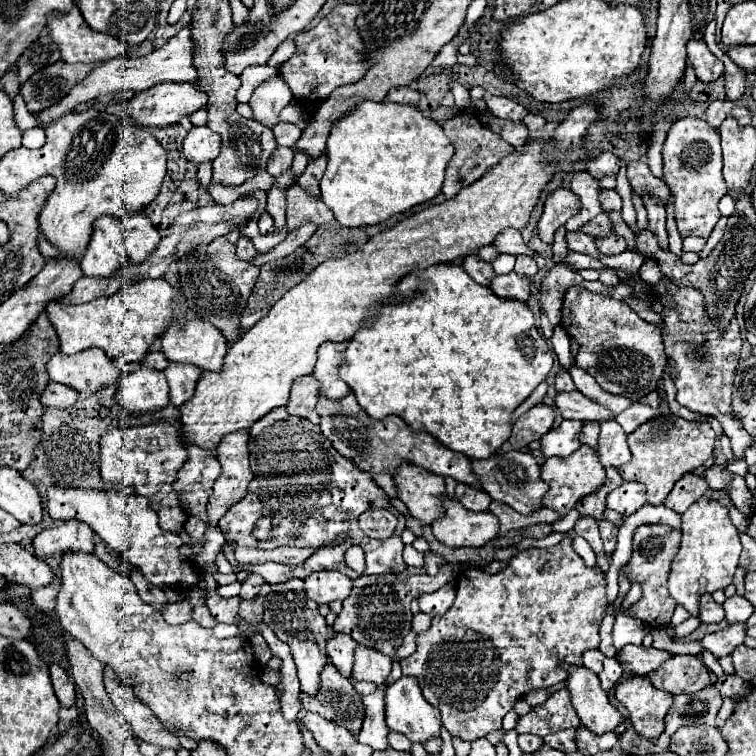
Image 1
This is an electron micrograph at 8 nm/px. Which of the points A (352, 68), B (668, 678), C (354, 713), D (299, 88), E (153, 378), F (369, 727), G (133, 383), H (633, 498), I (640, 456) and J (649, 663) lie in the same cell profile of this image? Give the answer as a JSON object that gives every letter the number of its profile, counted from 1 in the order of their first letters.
{"A":1,"B":2,"C":3,"D":1,"E":4,"F":5,"G":4,"H":6,"I":7,"J":8}

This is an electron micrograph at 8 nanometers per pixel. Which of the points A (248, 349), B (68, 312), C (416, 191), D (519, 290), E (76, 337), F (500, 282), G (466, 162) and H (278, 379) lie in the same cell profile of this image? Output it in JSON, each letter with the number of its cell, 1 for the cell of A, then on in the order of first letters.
{"A":1,"B":2,"C":3,"D":4,"E":2,"F":4,"G":5,"H":1}

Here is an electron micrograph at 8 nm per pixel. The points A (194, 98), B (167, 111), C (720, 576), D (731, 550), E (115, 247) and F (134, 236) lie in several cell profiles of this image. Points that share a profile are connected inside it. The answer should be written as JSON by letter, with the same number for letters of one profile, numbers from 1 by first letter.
{"A":1,"B":1,"C":2,"D":2,"E":3,"F":4}

